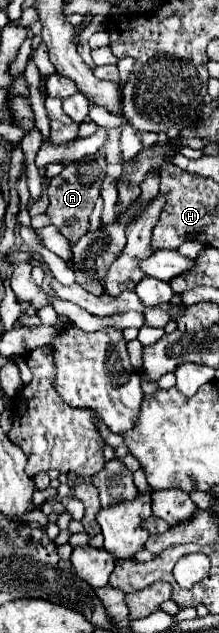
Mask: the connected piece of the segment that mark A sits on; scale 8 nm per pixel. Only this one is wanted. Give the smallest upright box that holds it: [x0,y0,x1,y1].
[47,153,107,243]

